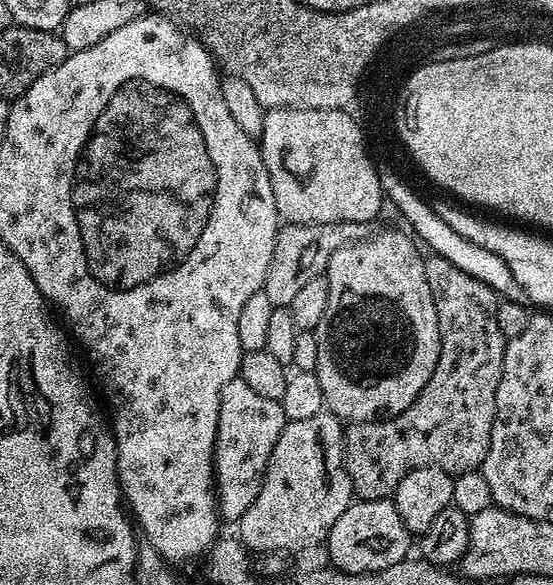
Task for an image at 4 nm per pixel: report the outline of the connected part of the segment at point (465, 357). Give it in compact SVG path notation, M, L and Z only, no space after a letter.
M429 253L424 256L424 261L427 285L431 285L431 297L439 317L439 361L435 365L435 373L431 373L431 381L423 385L419 397L415 397L413 404L403 409L403 413L393 419L381 419L377 423L350 423L344 428L343 466L351 477L353 494L358 500L390 498L399 481L403 481L403 477L415 469L438 467L450 473L475 471L487 457L495 421L495 393L499 389L507 342L496 321L499 296L490 287L483 285L483 281L471 277L471 273L455 269L447 257Z

